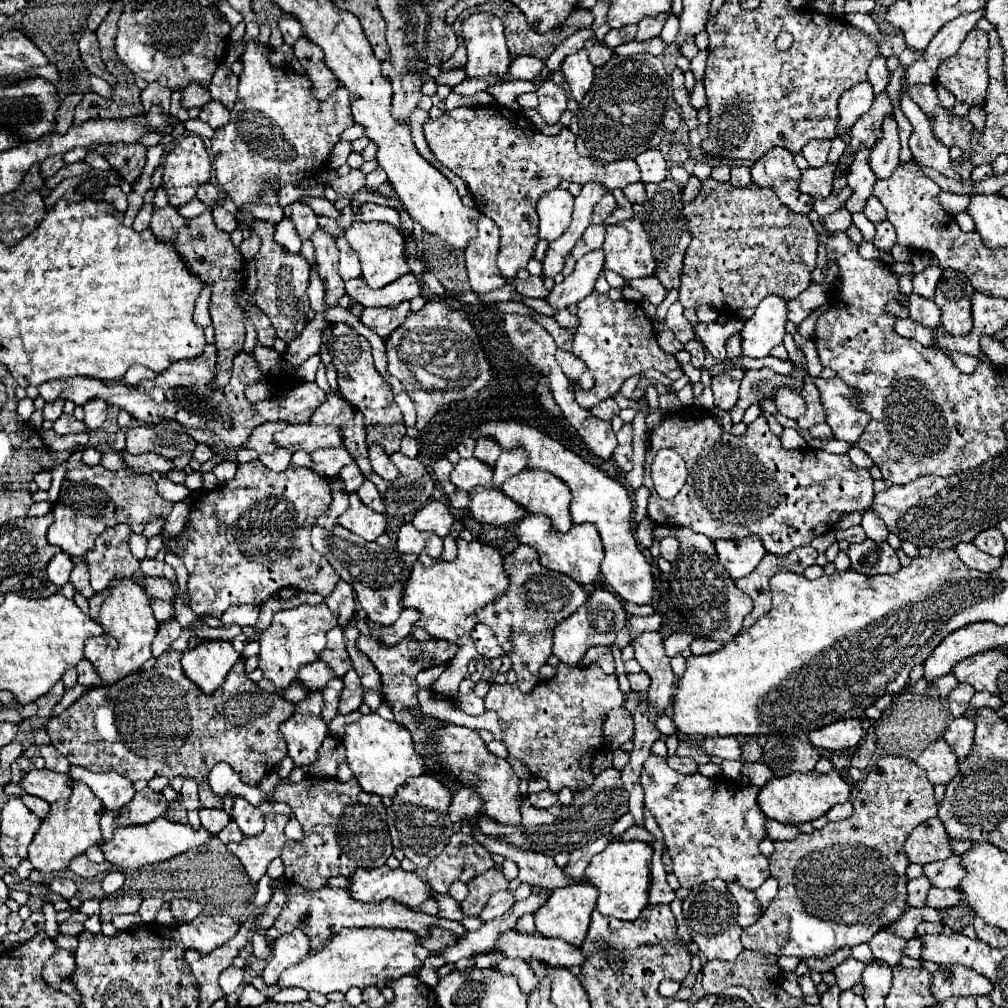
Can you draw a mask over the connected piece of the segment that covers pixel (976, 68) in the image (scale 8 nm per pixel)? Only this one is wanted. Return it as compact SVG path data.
M973 30L961 42L955 56L943 60L937 70L937 82L949 88L957 100L971 104L983 102L986 97L987 48L989 38L983 30Z

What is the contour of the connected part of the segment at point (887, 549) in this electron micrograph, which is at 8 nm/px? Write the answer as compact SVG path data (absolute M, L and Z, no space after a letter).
M865 540L861 544L851 544L847 554L851 560L851 568L865 576L895 574L901 568L897 552L887 542Z

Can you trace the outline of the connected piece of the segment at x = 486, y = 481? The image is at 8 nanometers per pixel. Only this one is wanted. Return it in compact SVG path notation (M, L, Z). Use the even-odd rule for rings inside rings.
M467 458L467 460L459 460L455 464L455 468L451 470L449 476L451 484L457 486L459 490L471 490L475 486L483 486L483 488L491 488L491 480L493 480L493 468L483 464L477 458Z

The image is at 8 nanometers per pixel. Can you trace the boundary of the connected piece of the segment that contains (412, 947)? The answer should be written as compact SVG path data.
M353 928L341 930L327 940L327 944L319 952L309 952L299 964L287 968L283 976L279 976L279 988L303 988L307 992L347 992L349 988L365 988L375 982L383 982L387 978L401 978L405 974L419 972L425 958L433 956L417 942L417 934L409 930L383 930L383 928Z

